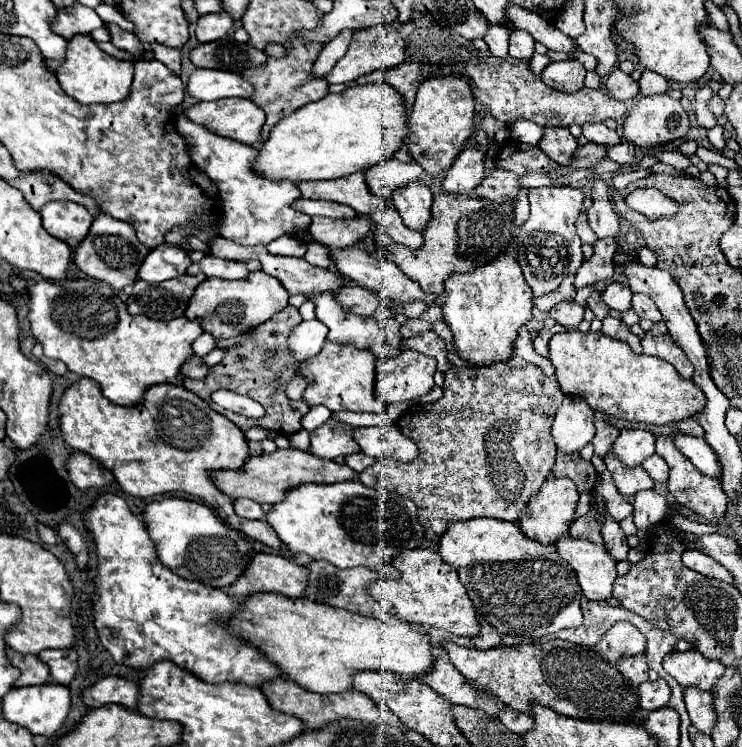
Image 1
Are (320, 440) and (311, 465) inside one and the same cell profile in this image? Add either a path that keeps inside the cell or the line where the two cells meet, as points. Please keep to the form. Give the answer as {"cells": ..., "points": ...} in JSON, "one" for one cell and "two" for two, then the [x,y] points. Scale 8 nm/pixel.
{"cells":"two","points":[[308,451],[311,454],[317,456],[317,458],[324,458],[325,460],[330,461],[334,460]]}

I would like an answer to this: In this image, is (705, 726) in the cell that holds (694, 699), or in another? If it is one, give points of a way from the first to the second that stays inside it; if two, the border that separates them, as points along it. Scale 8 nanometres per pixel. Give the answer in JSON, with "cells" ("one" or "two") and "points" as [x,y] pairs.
{"cells":"one","points":[[700,721]]}

